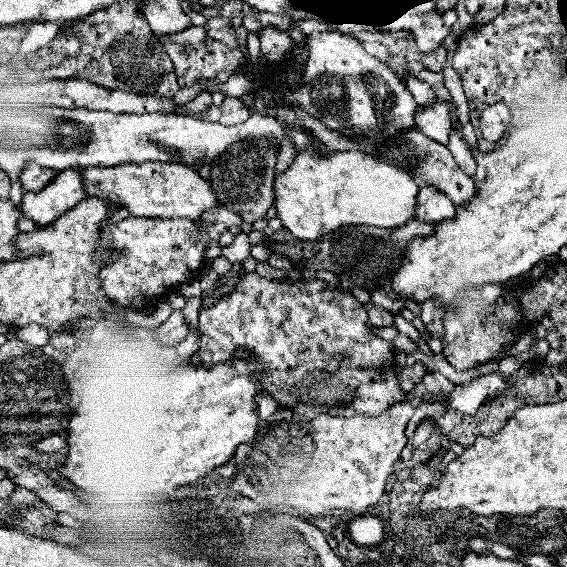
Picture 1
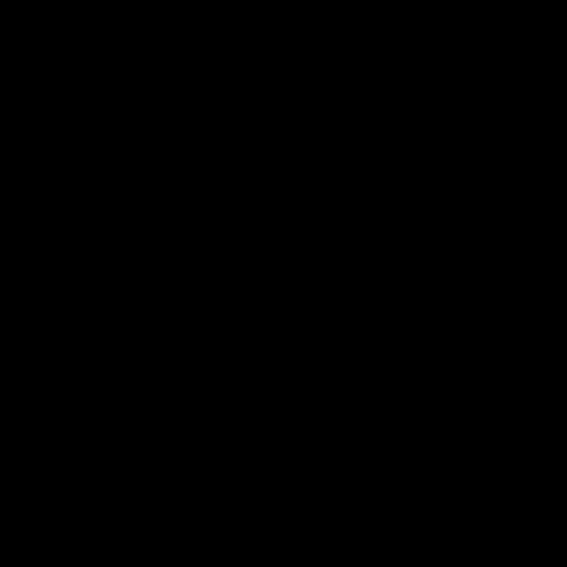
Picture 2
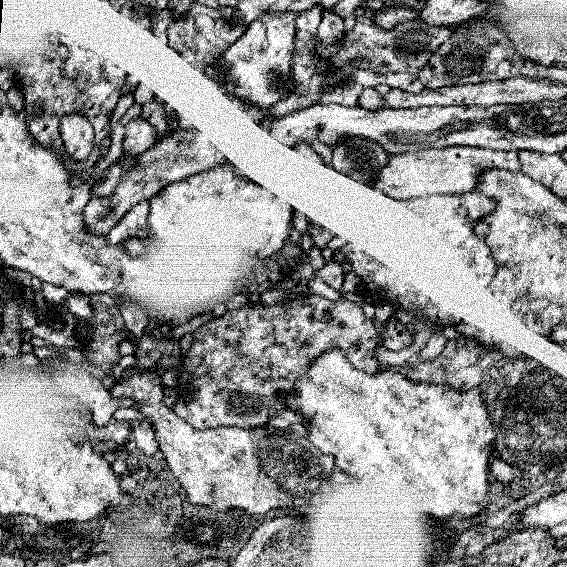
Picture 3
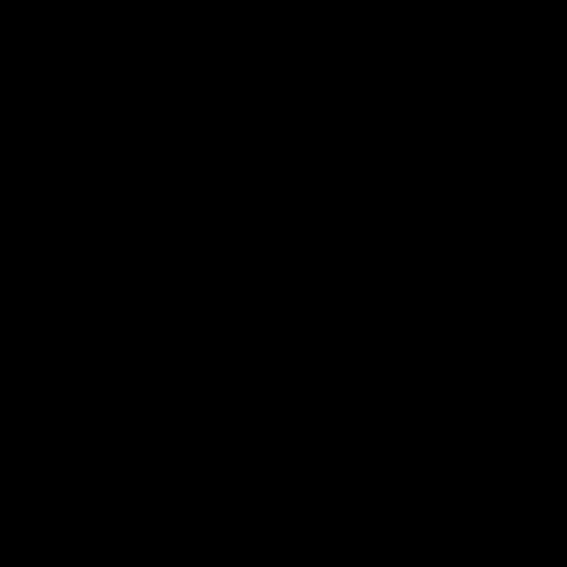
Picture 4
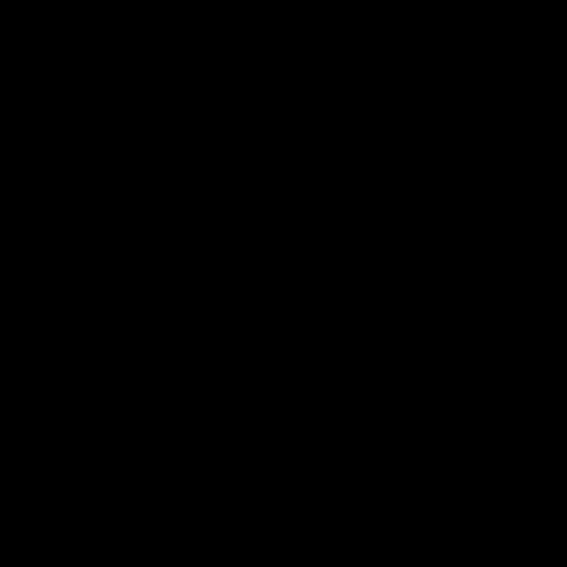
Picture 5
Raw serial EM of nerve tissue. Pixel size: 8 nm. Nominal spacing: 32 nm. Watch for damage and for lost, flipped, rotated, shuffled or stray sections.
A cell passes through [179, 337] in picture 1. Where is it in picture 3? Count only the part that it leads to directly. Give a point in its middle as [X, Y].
[398, 339]

